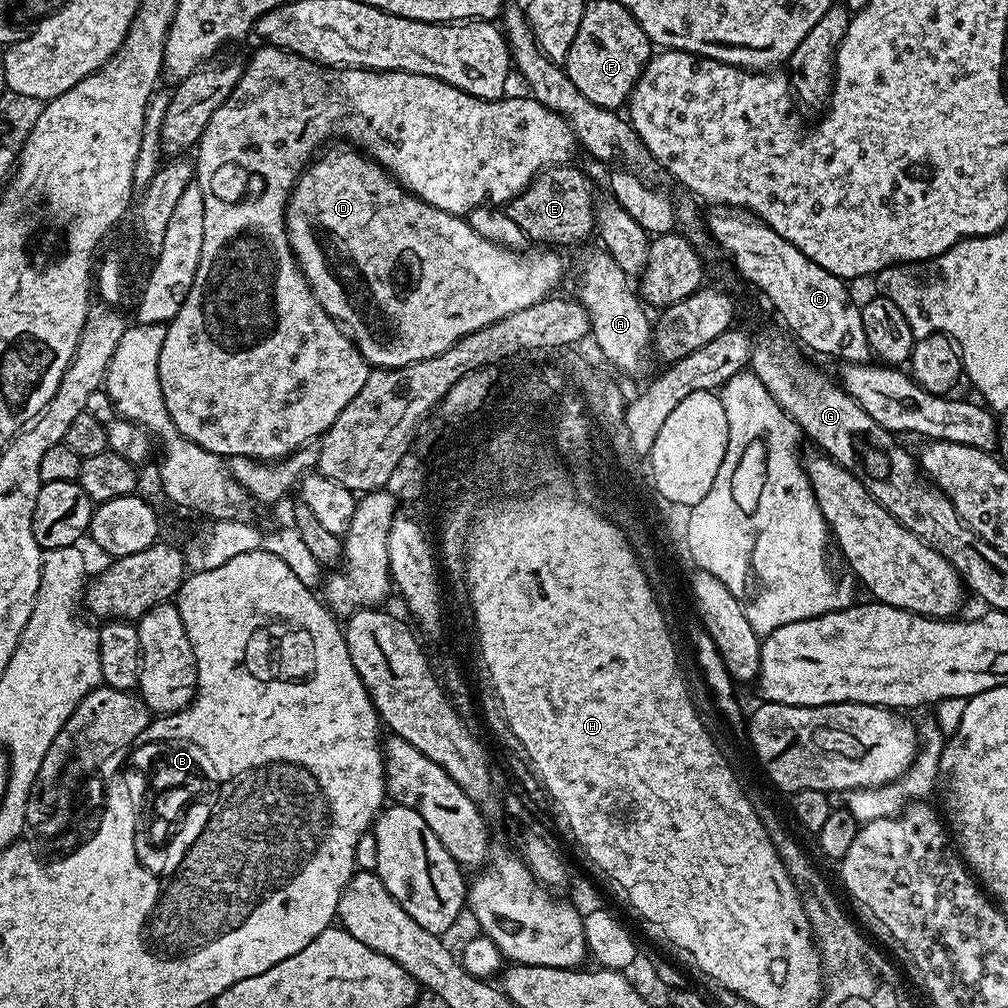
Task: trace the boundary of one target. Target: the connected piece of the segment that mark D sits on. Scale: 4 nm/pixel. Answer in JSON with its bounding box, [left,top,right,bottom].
[286,142,564,369]

